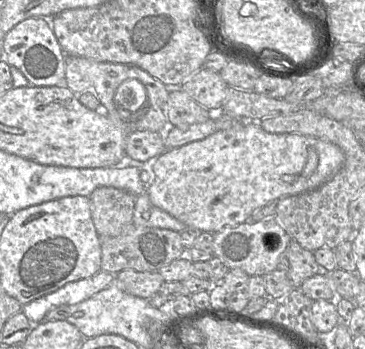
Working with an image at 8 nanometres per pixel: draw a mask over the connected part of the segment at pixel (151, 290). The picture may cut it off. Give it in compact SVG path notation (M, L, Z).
M125 269L115 274L115 283L126 293L150 299L158 293L165 282L162 275L156 272Z

